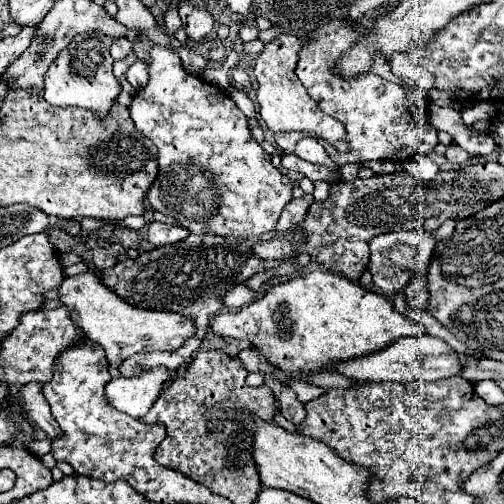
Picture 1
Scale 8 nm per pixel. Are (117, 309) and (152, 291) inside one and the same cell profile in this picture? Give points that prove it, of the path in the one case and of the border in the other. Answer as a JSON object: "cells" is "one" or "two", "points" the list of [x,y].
{"cells":"two","points":[[100,278],[103,284],[107,285],[107,288],[115,291],[119,298],[128,301],[130,305],[135,305],[142,309],[176,312],[184,315]]}

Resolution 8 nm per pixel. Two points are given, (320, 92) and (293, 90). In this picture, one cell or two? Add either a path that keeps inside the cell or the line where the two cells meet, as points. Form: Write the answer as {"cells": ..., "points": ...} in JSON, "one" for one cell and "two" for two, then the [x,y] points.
{"cells":"two","points":[[299,51],[295,74],[307,89],[309,96],[317,104],[320,104],[320,107],[327,114],[330,114],[333,118],[344,124]]}

